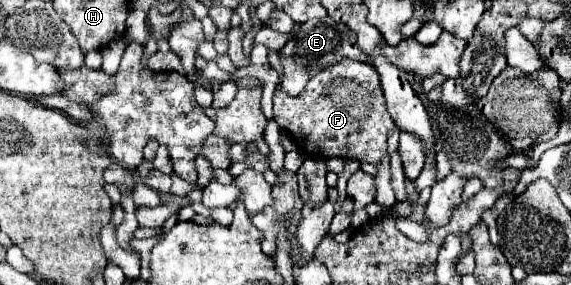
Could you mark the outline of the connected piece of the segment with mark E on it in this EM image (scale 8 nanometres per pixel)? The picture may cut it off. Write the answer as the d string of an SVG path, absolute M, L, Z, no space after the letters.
M332 17L306 21L304 25L300 25L300 29L294 33L294 37L280 49L280 63L284 69L284 75L280 77L278 89L296 97L302 93L302 89L306 87L306 81L314 73L318 73L330 65L336 65L342 59L352 59L352 61L362 61L362 63L374 61L374 57L366 57L364 53L358 51L354 31L348 29L344 23L336 23Z

